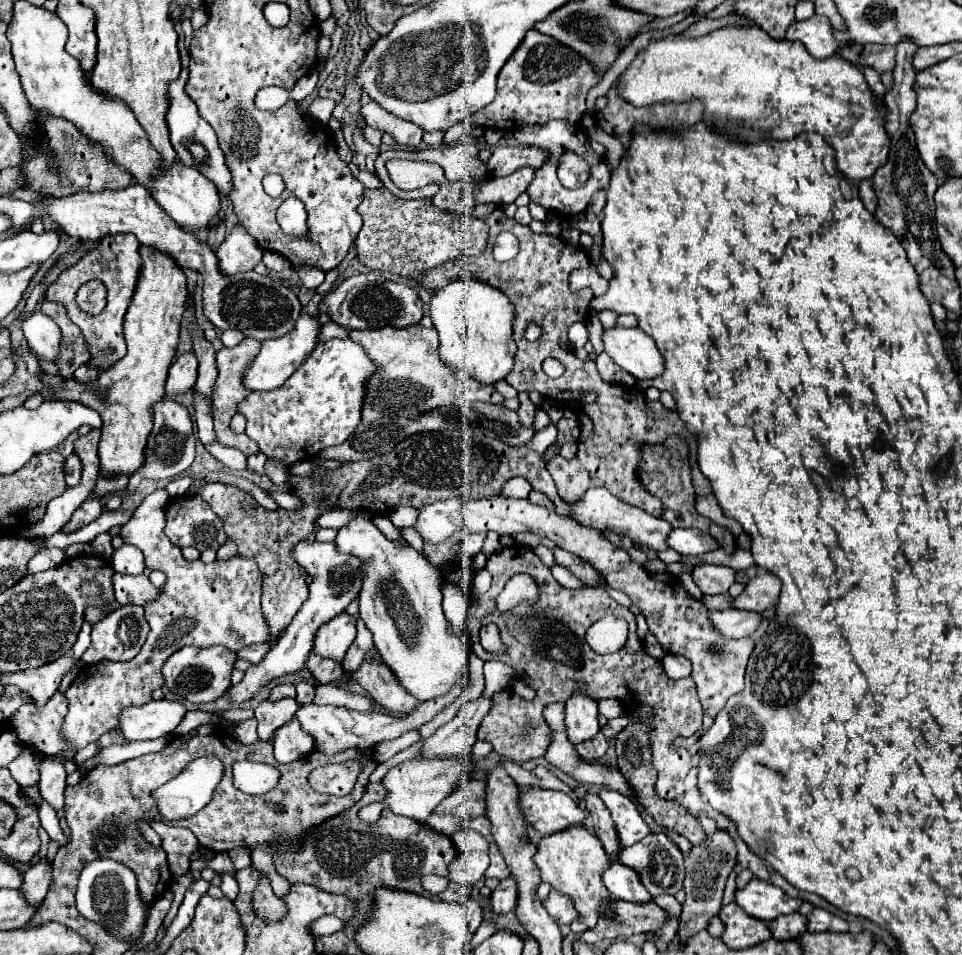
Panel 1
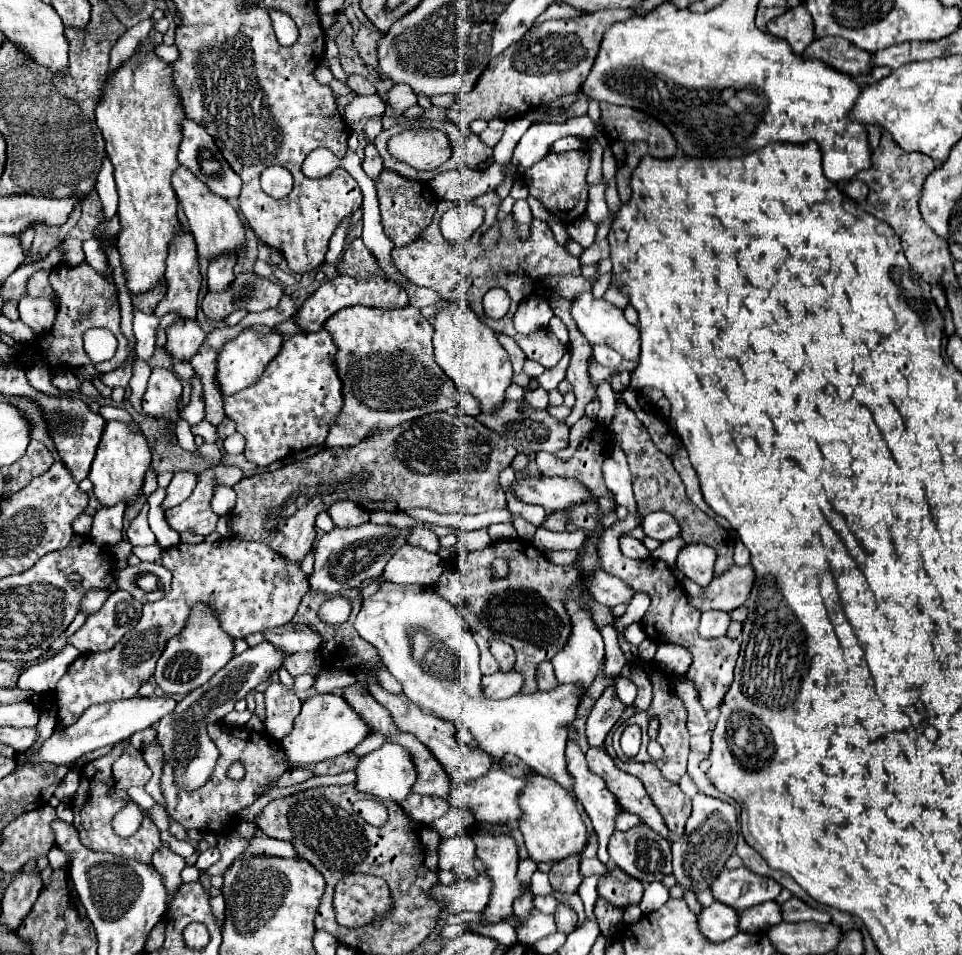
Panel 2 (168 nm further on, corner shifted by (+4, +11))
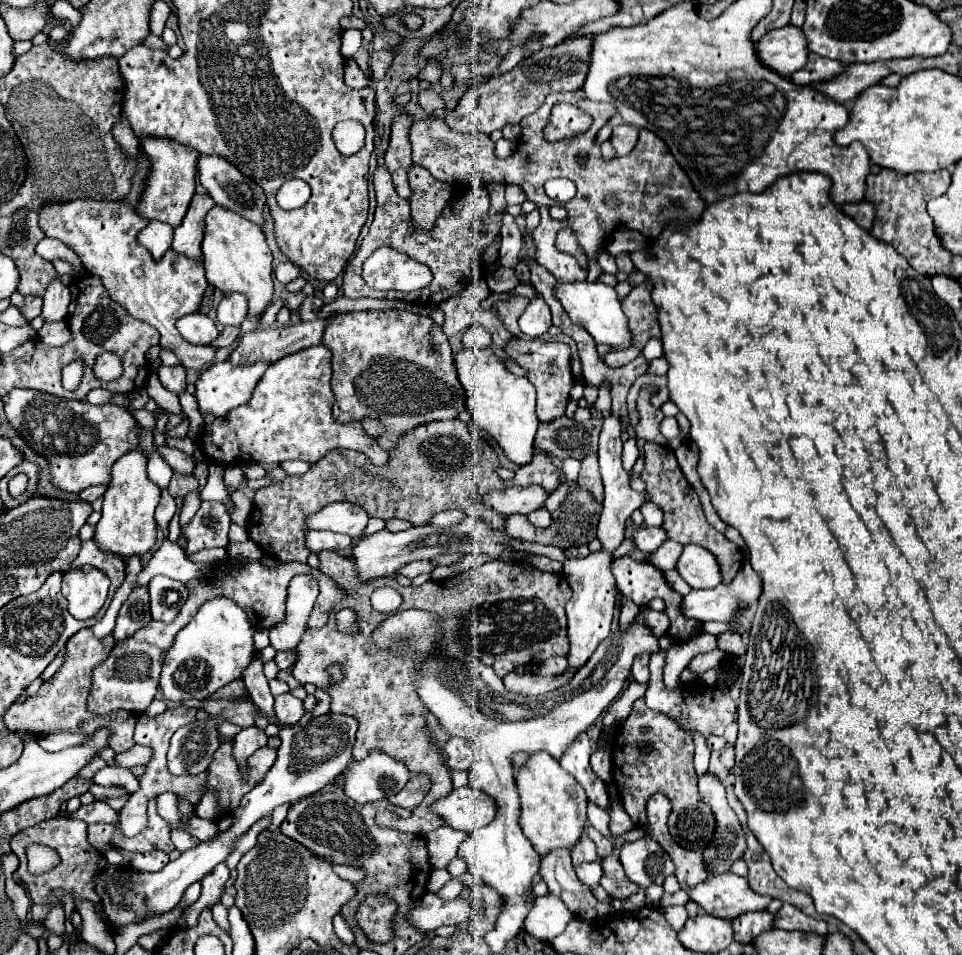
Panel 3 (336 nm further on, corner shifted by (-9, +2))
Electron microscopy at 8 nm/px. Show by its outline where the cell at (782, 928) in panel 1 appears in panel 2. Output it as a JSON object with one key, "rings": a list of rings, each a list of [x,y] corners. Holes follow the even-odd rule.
{"rings":[[[763,902],[763,906],[755,906],[751,910],[743,910],[739,918],[741,932],[763,934],[771,926],[781,924],[781,906],[777,902]]]}

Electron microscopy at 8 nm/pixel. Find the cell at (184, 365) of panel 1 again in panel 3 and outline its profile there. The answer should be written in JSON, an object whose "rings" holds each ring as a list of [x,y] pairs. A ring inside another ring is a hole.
{"rings":[[[190,313],[180,317],[176,329],[192,345],[210,345],[218,335],[214,321],[204,313]]]}

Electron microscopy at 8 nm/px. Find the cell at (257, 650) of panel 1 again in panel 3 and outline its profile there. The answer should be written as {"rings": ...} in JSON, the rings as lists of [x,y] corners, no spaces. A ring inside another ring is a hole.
{"rings":[[[280,651],[280,653],[276,653],[274,661],[282,671],[286,671],[296,663],[296,651]]]}

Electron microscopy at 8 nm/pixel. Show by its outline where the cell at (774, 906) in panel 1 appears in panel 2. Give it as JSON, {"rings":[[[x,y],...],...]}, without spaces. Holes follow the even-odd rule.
{"rings":[[[745,866],[737,870],[723,868],[717,880],[711,884],[711,892],[717,902],[735,906],[735,910],[743,912],[767,900],[775,900],[781,892],[781,884],[773,878],[753,874]]]}

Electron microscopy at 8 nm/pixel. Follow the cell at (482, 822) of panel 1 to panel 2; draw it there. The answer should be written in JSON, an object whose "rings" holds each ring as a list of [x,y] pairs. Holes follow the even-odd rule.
{"rings":[[[449,808],[449,812],[443,814],[441,818],[437,818],[435,822],[431,822],[431,826],[435,826],[435,830],[439,830],[441,838],[451,838],[451,836],[463,832],[465,828],[474,826],[475,823],[469,809]]]}

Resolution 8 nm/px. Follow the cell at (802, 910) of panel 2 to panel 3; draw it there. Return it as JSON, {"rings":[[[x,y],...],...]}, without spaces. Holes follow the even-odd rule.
{"rings":[[[784,903],[778,913],[774,913],[774,929],[786,929],[786,931],[804,931],[804,933],[818,933],[826,935],[828,927],[822,919],[814,919],[804,915],[794,905]]]}

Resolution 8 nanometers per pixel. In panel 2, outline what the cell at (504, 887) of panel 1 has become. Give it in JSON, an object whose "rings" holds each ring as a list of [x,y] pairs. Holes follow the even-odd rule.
{"rings":[[[479,874],[473,880],[457,882],[453,886],[441,884],[435,890],[435,898],[443,898],[445,910],[449,912],[483,912],[491,900],[491,884],[493,880],[487,874]]]}

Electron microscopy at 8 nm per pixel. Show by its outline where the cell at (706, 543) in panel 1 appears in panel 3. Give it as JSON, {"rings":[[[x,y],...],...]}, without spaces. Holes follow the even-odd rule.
{"rings":[[[638,527],[638,529],[634,529],[634,533],[632,533],[630,539],[634,541],[636,549],[640,549],[642,553],[648,553],[650,555],[668,537],[664,535],[662,527]]]}

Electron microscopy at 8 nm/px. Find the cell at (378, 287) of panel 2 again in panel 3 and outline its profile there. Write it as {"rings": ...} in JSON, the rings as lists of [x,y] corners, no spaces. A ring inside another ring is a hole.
{"rings":[[[316,319],[316,321],[302,321],[302,323],[296,323],[292,327],[284,327],[284,329],[272,329],[272,327],[258,327],[250,333],[244,333],[240,335],[238,339],[238,347],[232,349],[228,361],[234,363],[234,365],[250,365],[250,363],[256,363],[256,361],[268,361],[268,363],[274,363],[278,361],[280,357],[286,357],[286,355],[292,355],[292,353],[298,353],[306,347],[312,347],[312,345],[320,345],[322,343],[322,333],[324,333],[324,325],[326,325],[326,319]]]}

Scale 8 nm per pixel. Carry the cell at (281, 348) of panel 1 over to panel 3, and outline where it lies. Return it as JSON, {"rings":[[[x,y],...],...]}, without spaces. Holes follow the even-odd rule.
{"rings":[[[216,363],[210,365],[208,369],[204,369],[196,381],[196,401],[198,401],[198,409],[200,413],[212,413],[216,417],[226,415],[228,411],[236,409],[238,405],[246,403],[256,387],[256,383],[260,381],[260,377],[264,375],[268,363],[252,363],[252,365],[232,365],[232,363]]]}

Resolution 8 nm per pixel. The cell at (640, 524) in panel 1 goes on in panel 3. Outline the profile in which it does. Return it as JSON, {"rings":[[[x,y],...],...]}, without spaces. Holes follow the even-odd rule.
{"rings":[[[510,487],[482,495],[482,503],[500,515],[528,515],[530,511],[542,507],[546,503],[546,497],[548,495],[544,495],[540,487]]]}

